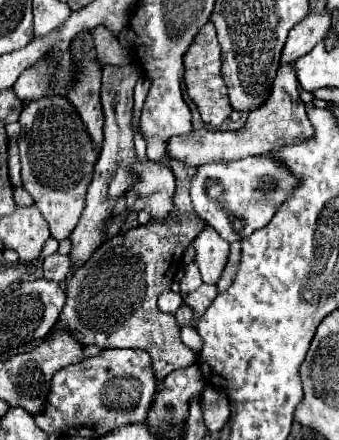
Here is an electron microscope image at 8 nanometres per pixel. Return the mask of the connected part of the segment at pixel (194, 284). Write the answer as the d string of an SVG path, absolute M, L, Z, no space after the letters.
M188 263L186 265L186 273L180 279L180 289L182 289L180 293L196 291L200 285L202 285L202 279L200 279L200 273L198 273L198 265L196 263Z

